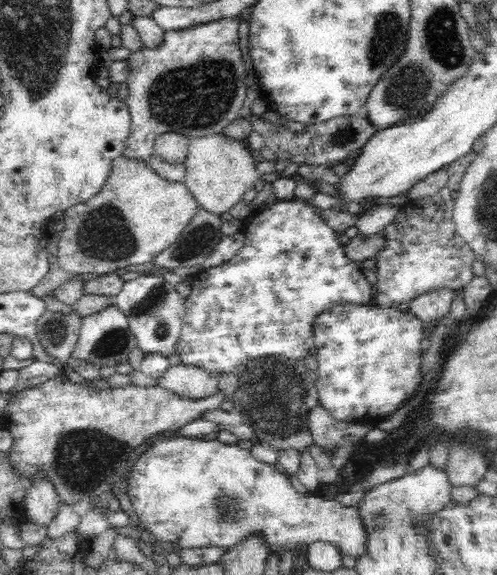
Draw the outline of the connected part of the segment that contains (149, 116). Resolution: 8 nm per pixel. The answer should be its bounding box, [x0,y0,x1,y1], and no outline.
[123,17,246,161]

